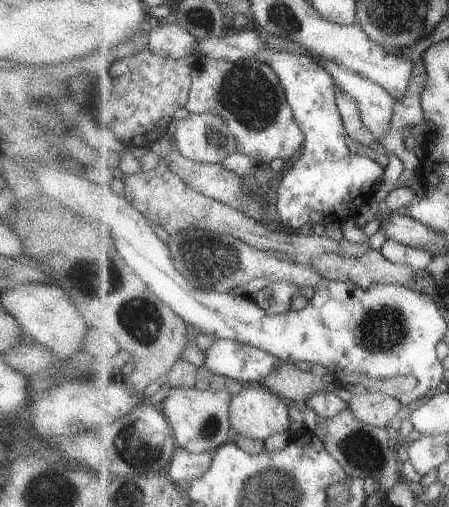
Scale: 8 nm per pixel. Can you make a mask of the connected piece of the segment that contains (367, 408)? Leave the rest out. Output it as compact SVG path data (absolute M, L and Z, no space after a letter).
M361 391L352 396L349 406L359 420L381 428L408 412L400 398L384 392Z

